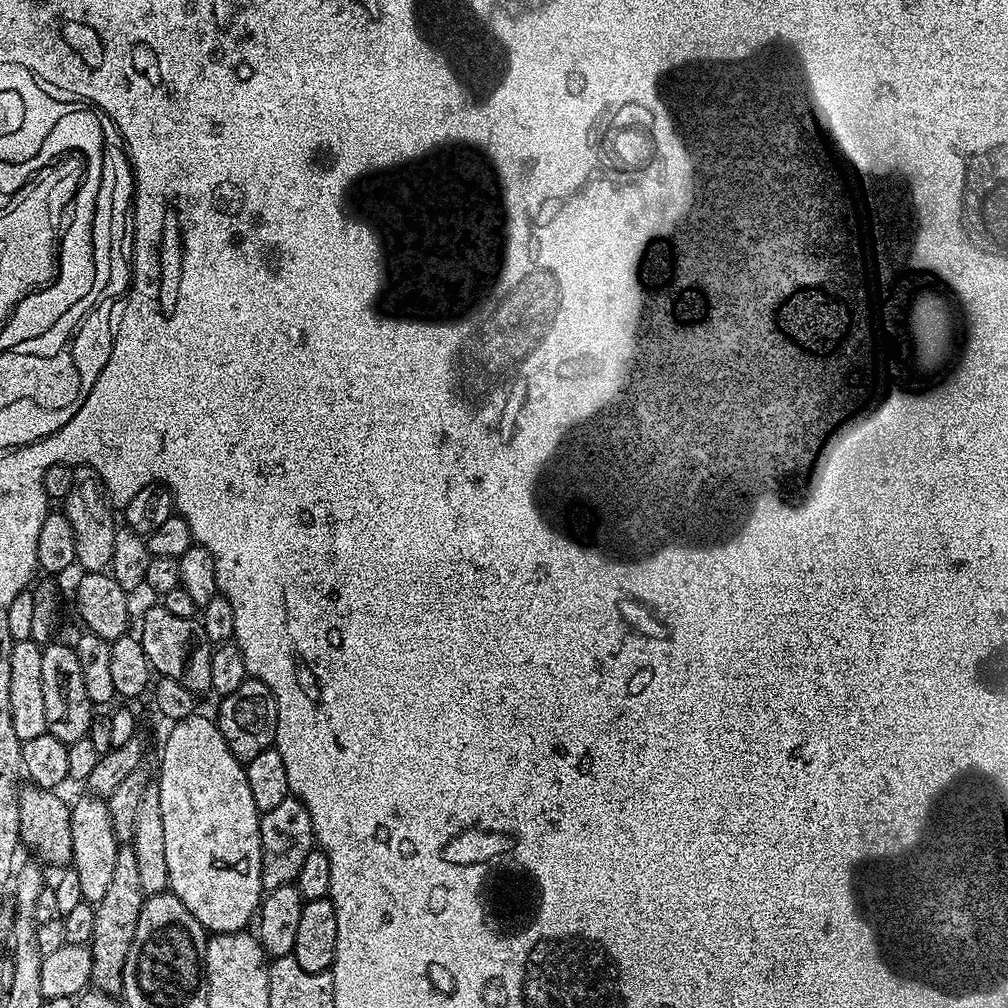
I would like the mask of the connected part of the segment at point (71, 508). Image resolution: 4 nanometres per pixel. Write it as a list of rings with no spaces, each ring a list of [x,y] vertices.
[[[85,464],[71,465],[72,473],[70,474],[70,482],[66,490],[59,496],[58,515],[61,522],[66,526],[67,533],[70,534],[72,546],[72,559],[79,567],[84,570],[100,570],[109,563],[112,552],[112,535],[114,533],[114,520],[110,515],[110,509],[104,500],[104,491],[98,482],[98,478],[94,474],[94,470],[90,470]]]

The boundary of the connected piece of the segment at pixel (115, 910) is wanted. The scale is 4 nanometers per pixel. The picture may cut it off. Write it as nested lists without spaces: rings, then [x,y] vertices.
[[[117,851],[106,898],[102,898],[102,902],[94,908],[94,931],[86,949],[89,957],[87,987],[92,987],[93,997],[104,999],[110,1006],[127,1005],[126,970],[130,970],[130,954],[134,950],[134,938],[138,938],[138,926],[145,904],[138,890],[138,874],[134,870],[131,852]]]

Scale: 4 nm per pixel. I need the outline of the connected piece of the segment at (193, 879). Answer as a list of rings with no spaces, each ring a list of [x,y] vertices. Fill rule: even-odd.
[[[185,714],[177,716],[171,721],[169,728],[165,727],[162,732],[164,745],[162,746],[162,770],[160,771],[160,793],[162,794],[162,814],[164,815],[164,825],[166,826],[166,842],[168,843],[168,853],[170,854],[170,878],[172,879],[170,888],[175,899],[191,910],[196,917],[208,926],[236,926],[248,912],[248,907],[255,902],[256,896],[260,892],[259,874],[259,854],[258,834],[260,833],[261,817],[258,815],[254,802],[250,798],[248,783],[244,777],[244,768],[230,758],[230,754],[224,745],[224,737],[221,736],[219,727],[211,719],[203,720],[200,716]]]

